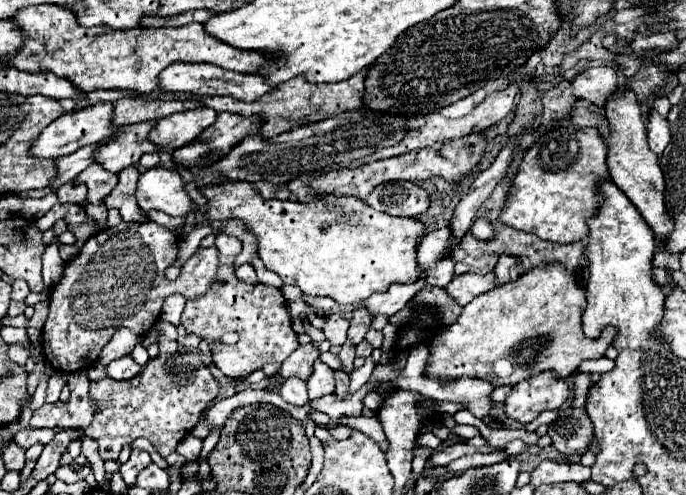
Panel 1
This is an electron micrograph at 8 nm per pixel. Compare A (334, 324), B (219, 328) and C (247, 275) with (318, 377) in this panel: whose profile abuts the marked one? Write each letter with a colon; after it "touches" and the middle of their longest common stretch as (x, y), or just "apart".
A: apart
B: apart
C: apart

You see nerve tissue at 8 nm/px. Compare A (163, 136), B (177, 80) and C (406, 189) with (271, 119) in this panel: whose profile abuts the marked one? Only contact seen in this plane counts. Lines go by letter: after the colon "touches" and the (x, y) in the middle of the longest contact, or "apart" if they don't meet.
A: touches (211, 108)
B: touches (236, 98)
C: apart

